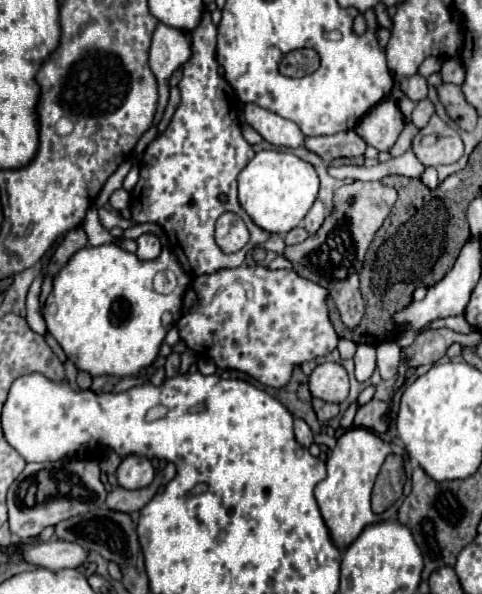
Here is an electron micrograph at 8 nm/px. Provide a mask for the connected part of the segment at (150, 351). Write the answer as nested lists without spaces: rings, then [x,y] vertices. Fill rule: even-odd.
[[[116,244],[84,248],[76,252],[54,278],[54,290],[44,304],[44,320],[48,332],[62,346],[68,360],[92,378],[142,376],[144,368],[156,360],[160,346],[175,322],[169,310],[180,308],[180,296],[188,282],[190,276],[166,248],[150,262],[140,262],[136,254],[130,254]],[[168,268],[176,274],[178,286],[170,296],[162,296],[154,292],[152,278],[156,272]]]

